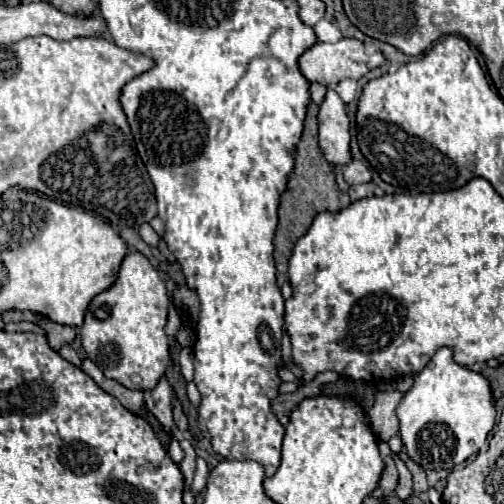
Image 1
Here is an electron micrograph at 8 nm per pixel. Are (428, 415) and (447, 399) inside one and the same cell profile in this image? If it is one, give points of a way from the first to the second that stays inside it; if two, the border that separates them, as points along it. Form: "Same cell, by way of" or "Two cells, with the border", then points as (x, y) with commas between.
Same cell, by way of (430, 400)

